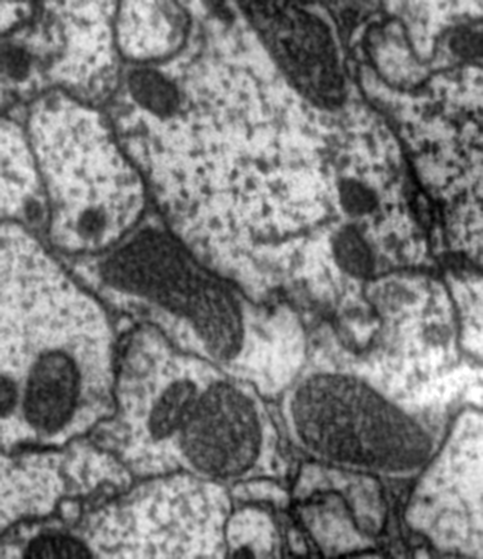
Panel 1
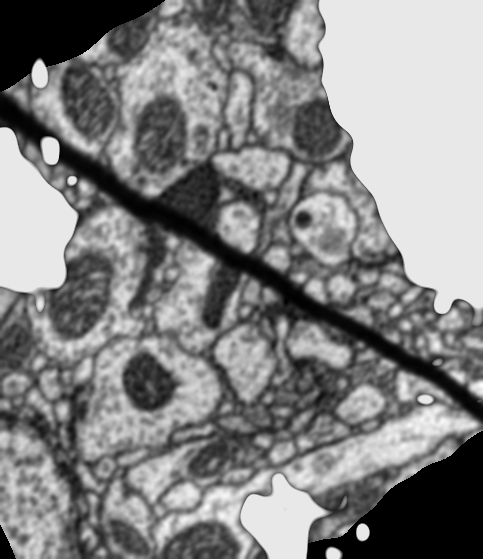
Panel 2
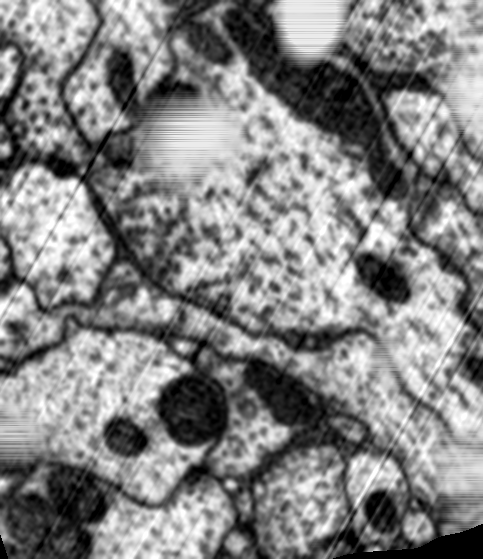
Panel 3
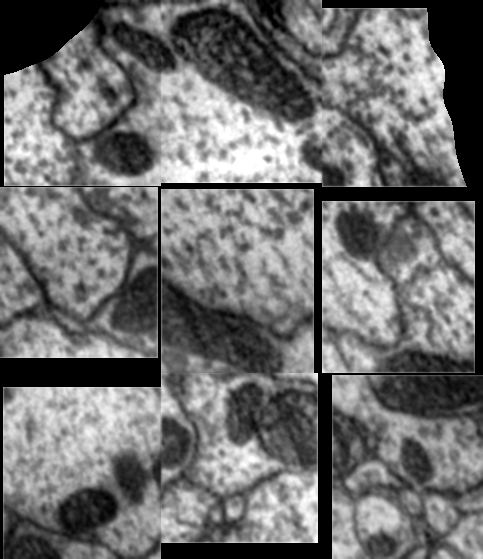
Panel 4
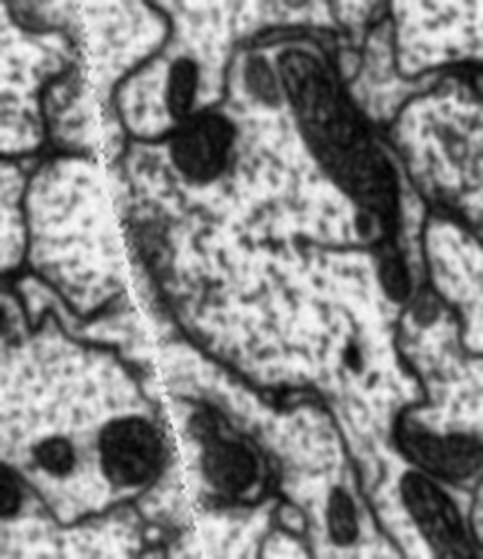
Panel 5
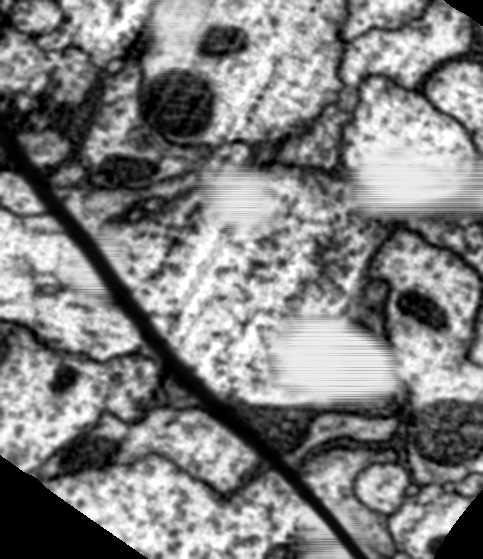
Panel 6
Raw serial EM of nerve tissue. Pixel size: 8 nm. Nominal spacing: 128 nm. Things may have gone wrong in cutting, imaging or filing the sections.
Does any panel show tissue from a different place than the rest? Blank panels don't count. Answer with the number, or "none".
2

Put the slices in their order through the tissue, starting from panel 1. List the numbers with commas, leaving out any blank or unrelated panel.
1, 4, 5, 3, 6

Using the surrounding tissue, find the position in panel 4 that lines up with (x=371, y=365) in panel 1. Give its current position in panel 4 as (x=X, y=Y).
(x=403, y=333)

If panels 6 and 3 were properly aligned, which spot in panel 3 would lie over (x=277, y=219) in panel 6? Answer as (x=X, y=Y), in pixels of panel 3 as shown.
(x=195, y=258)

